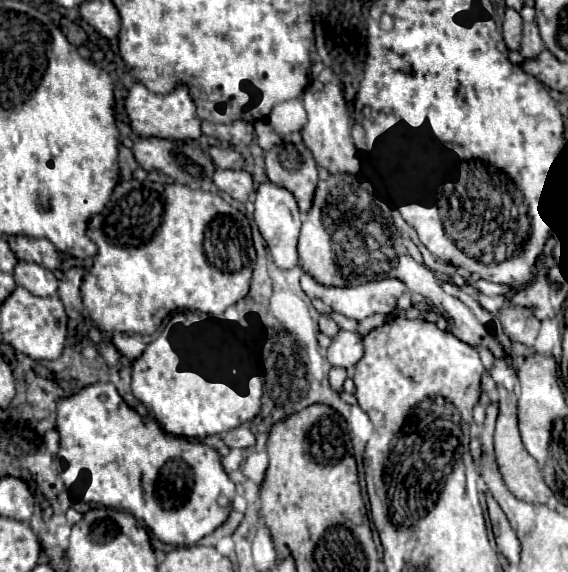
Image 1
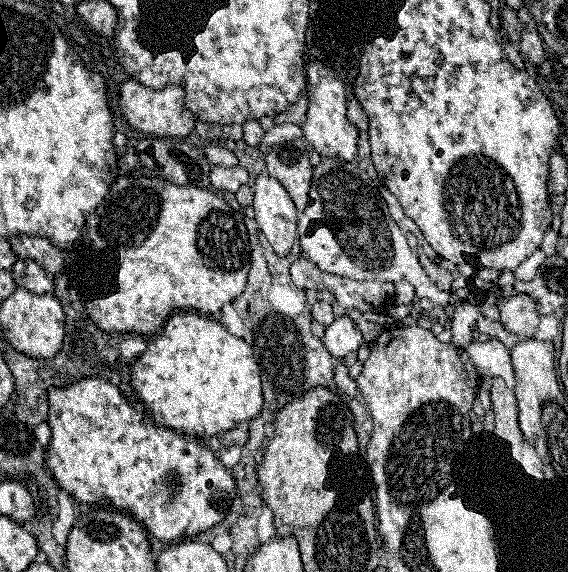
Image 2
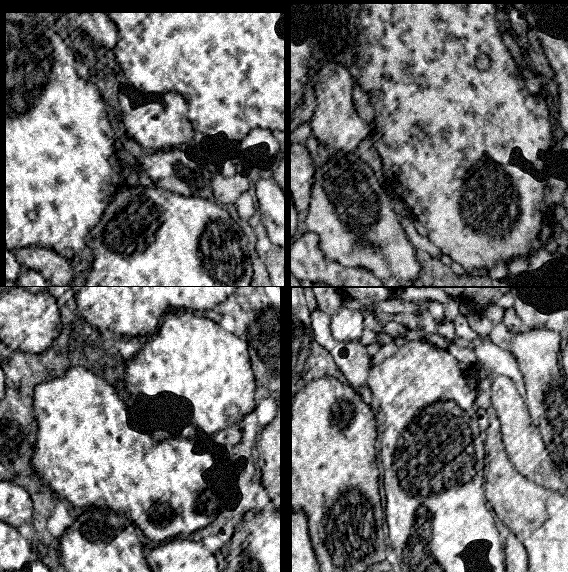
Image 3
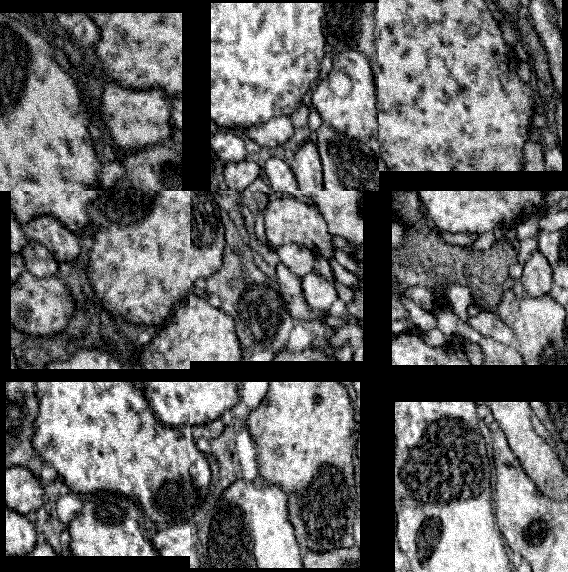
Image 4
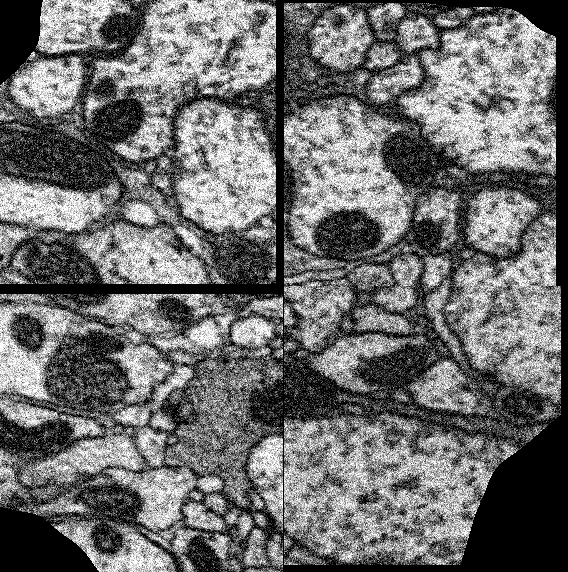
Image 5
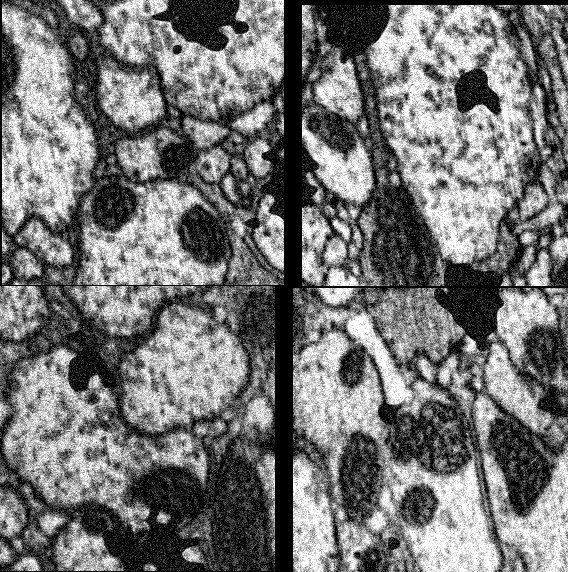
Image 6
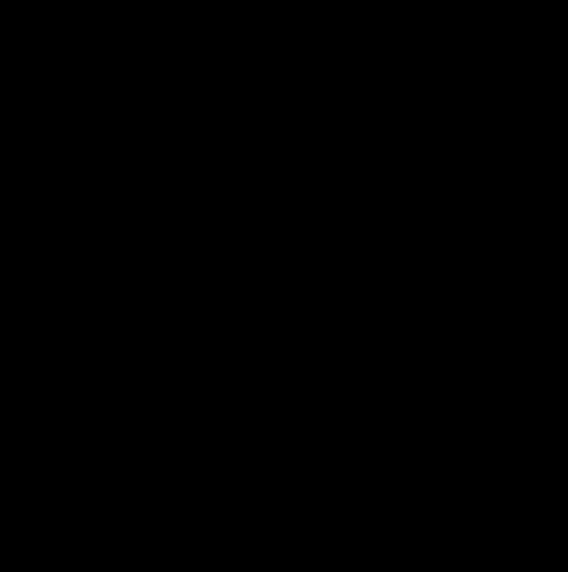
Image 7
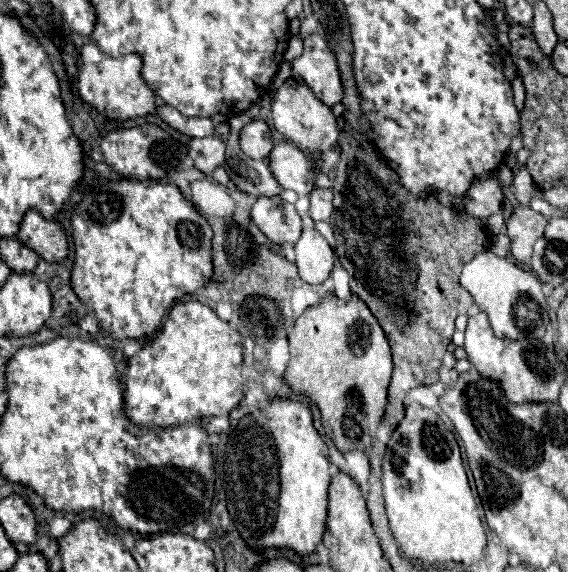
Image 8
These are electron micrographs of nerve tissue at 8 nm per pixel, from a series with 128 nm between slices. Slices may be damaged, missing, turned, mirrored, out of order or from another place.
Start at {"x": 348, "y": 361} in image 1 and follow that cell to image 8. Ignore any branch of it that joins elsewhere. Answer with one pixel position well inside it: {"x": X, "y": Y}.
{"x": 315, "y": 258}

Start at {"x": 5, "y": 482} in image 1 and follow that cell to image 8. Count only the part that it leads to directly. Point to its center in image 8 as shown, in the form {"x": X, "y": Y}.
{"x": 19, "y": 521}

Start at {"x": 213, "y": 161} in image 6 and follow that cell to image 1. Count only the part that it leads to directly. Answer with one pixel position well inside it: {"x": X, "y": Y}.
{"x": 237, "y": 183}

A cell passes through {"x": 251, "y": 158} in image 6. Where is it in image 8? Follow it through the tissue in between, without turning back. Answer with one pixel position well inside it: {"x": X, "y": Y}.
{"x": 256, "y": 137}

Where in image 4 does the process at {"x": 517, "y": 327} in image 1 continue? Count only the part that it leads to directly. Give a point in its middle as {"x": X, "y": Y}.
{"x": 537, "y": 275}

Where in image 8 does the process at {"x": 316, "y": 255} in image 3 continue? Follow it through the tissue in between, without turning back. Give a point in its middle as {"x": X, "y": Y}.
{"x": 273, "y": 216}

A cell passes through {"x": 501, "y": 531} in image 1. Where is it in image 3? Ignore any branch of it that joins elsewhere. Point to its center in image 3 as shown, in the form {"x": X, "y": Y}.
{"x": 516, "y": 554}

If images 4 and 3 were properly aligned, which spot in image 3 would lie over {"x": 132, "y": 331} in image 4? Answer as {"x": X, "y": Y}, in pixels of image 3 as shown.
{"x": 117, "y": 344}

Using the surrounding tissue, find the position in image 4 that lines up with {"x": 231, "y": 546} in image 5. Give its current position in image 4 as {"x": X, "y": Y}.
{"x": 551, "y": 224}

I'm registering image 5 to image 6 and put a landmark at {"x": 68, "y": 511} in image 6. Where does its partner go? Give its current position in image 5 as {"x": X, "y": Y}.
{"x": 140, "y": 9}

